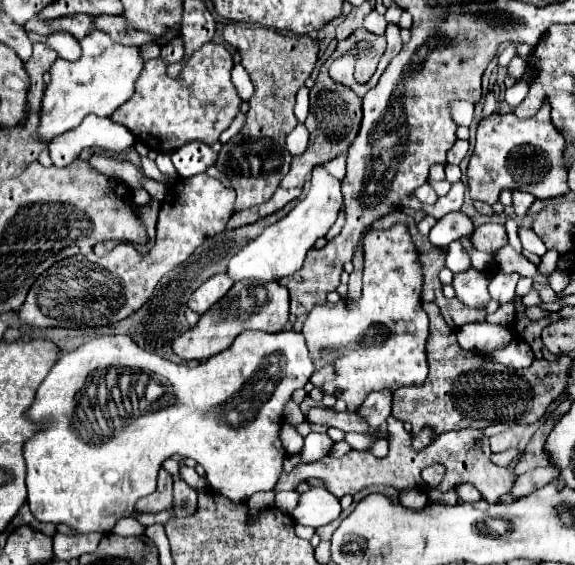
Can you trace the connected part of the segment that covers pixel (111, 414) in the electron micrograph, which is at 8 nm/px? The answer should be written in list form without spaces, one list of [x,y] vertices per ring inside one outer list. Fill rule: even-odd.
[[[247,330],[247,332],[239,334],[227,350],[211,356],[209,360],[201,362],[199,366],[173,364],[165,358],[159,358],[151,352],[141,350],[137,344],[133,344],[133,340],[129,336],[97,336],[89,342],[85,342],[83,346],[79,346],[77,350],[61,354],[59,360],[55,362],[55,366],[51,368],[51,372],[47,374],[47,378],[43,380],[43,384],[39,386],[35,402],[27,412],[27,416],[33,422],[45,424],[45,430],[37,432],[25,444],[27,492],[29,492],[27,502],[31,506],[33,516],[41,522],[67,524],[69,528],[73,528],[77,532],[101,532],[101,534],[111,532],[119,518],[131,516],[135,512],[135,502],[139,498],[149,496],[151,492],[155,492],[155,482],[157,482],[157,472],[161,468],[161,462],[167,460],[169,456],[175,456],[175,454],[179,454],[183,458],[193,458],[197,464],[201,464],[205,468],[205,478],[207,478],[211,490],[215,490],[217,494],[227,496],[233,502],[247,502],[255,492],[273,490],[273,486],[277,484],[277,478],[283,470],[281,468],[283,458],[287,456],[285,448],[281,446],[281,440],[279,440],[279,430],[281,430],[281,424],[283,424],[283,408],[285,408],[287,400],[291,398],[291,394],[297,388],[303,388],[307,384],[307,380],[311,378],[313,372],[315,372],[315,368],[313,368],[313,362],[309,358],[309,352],[307,352],[305,338],[303,338],[303,334],[299,334],[295,330],[281,330],[281,332],[273,332],[273,334]]]

